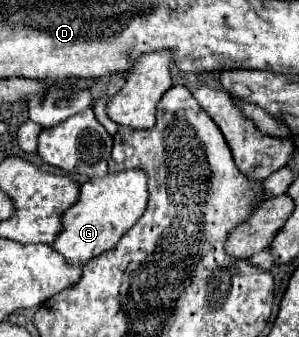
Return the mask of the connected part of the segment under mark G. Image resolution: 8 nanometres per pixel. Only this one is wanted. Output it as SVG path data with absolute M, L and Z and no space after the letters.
M139 170L107 174L103 178L89 178L81 186L77 204L73 204L61 218L63 228L51 244L67 264L87 264L91 258L117 246L121 236L143 216L147 208L147 180Z

